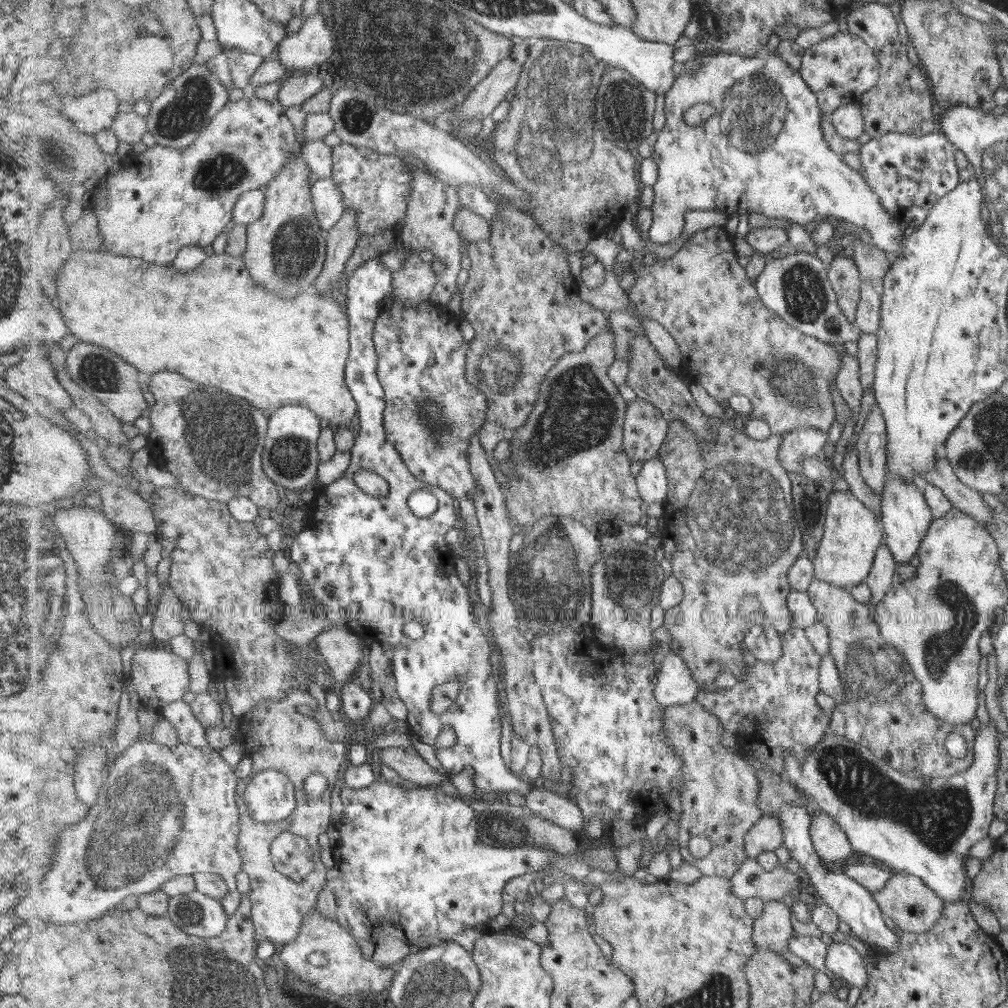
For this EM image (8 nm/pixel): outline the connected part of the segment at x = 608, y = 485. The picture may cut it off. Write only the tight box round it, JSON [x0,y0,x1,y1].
[502,328,649,534]

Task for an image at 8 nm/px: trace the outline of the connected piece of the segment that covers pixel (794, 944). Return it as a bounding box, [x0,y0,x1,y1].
[787,932,844,982]

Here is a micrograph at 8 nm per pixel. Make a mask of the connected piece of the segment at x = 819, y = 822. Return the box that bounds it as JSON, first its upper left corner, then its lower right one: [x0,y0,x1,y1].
[810,812,856,869]

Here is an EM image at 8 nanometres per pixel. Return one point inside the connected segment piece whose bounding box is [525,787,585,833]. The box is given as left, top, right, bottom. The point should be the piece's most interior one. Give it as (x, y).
(558, 808)

